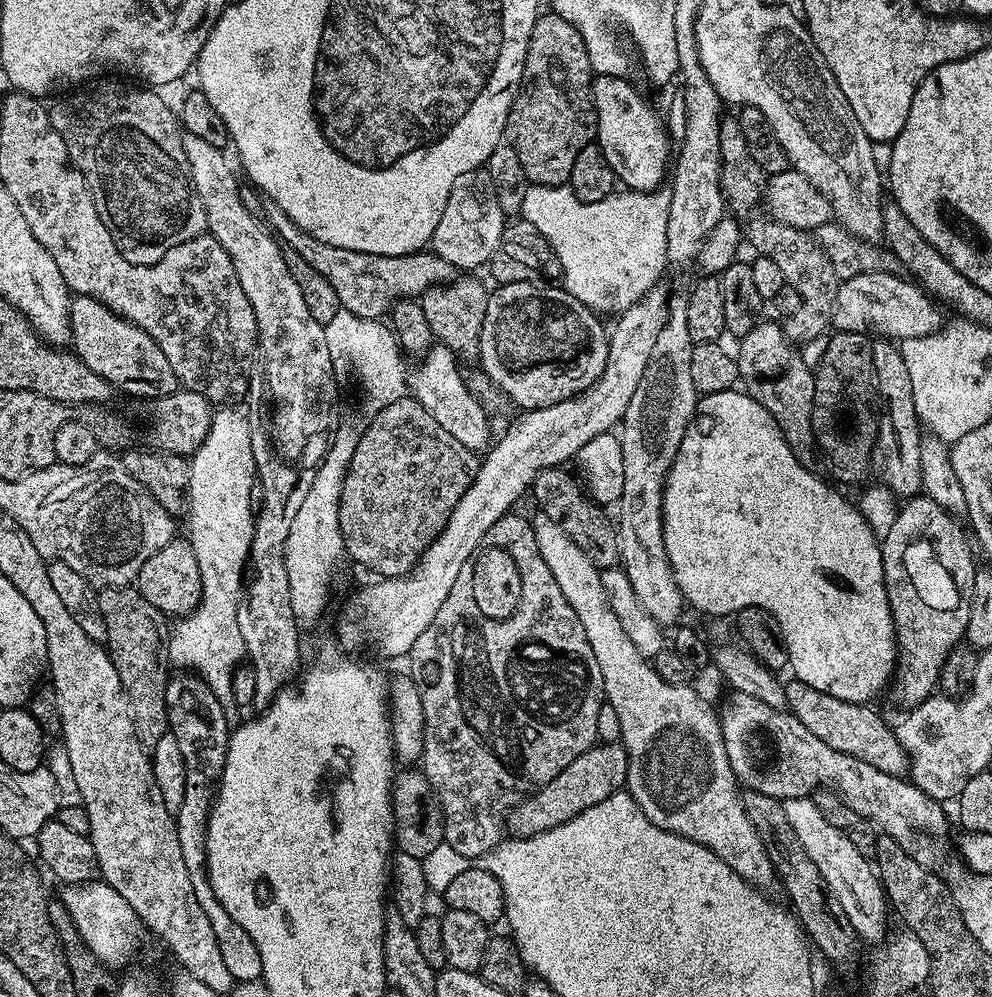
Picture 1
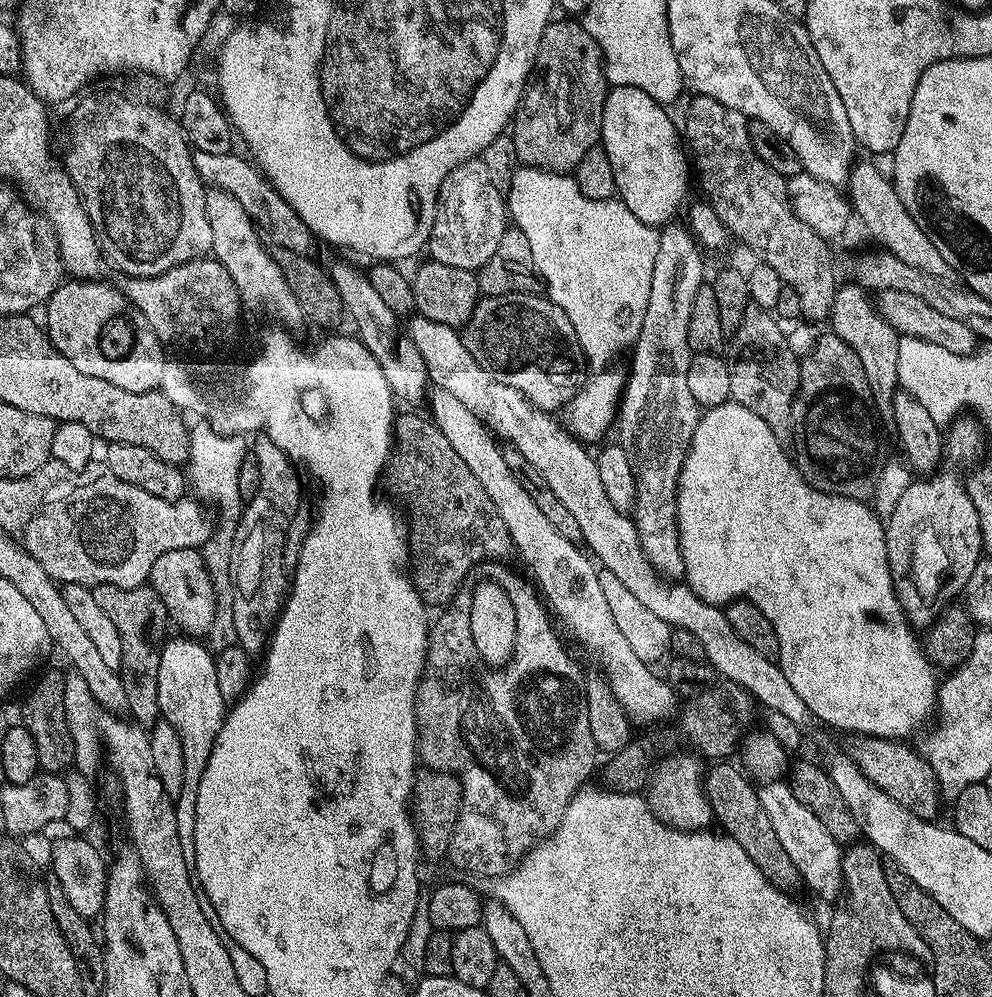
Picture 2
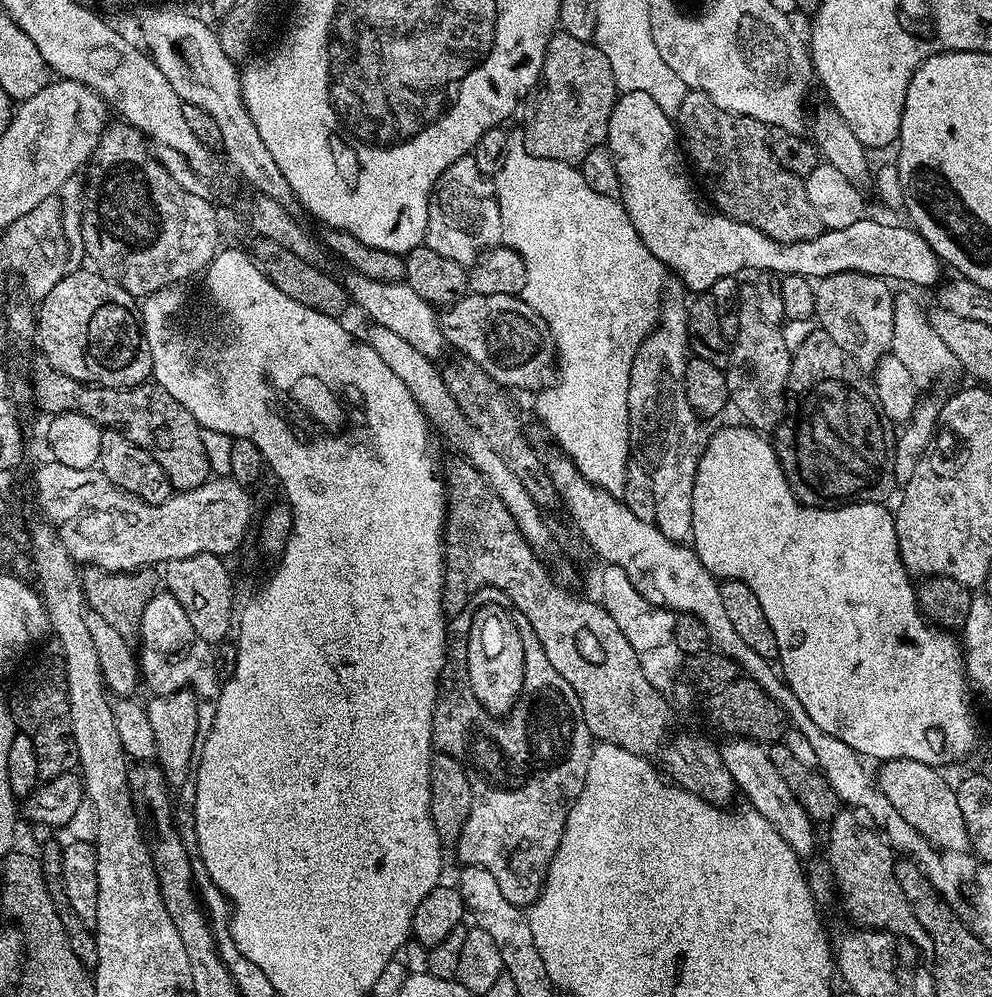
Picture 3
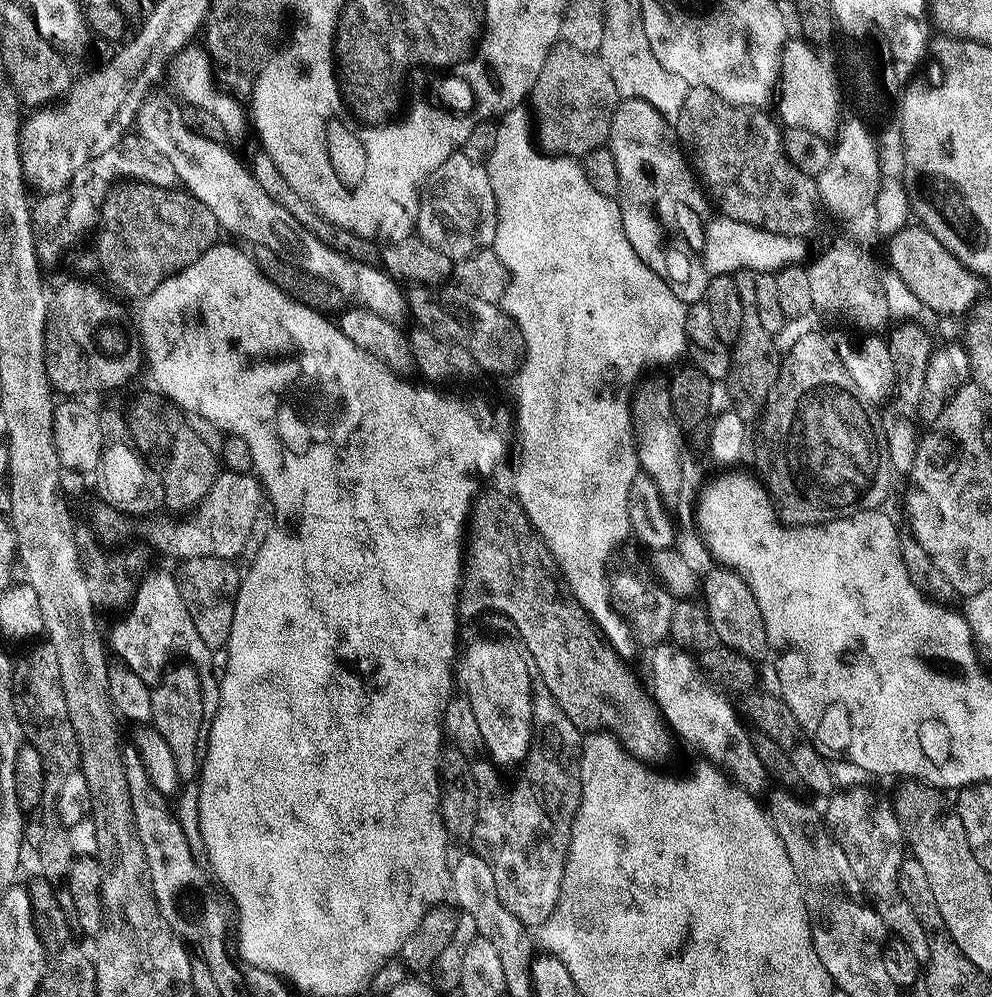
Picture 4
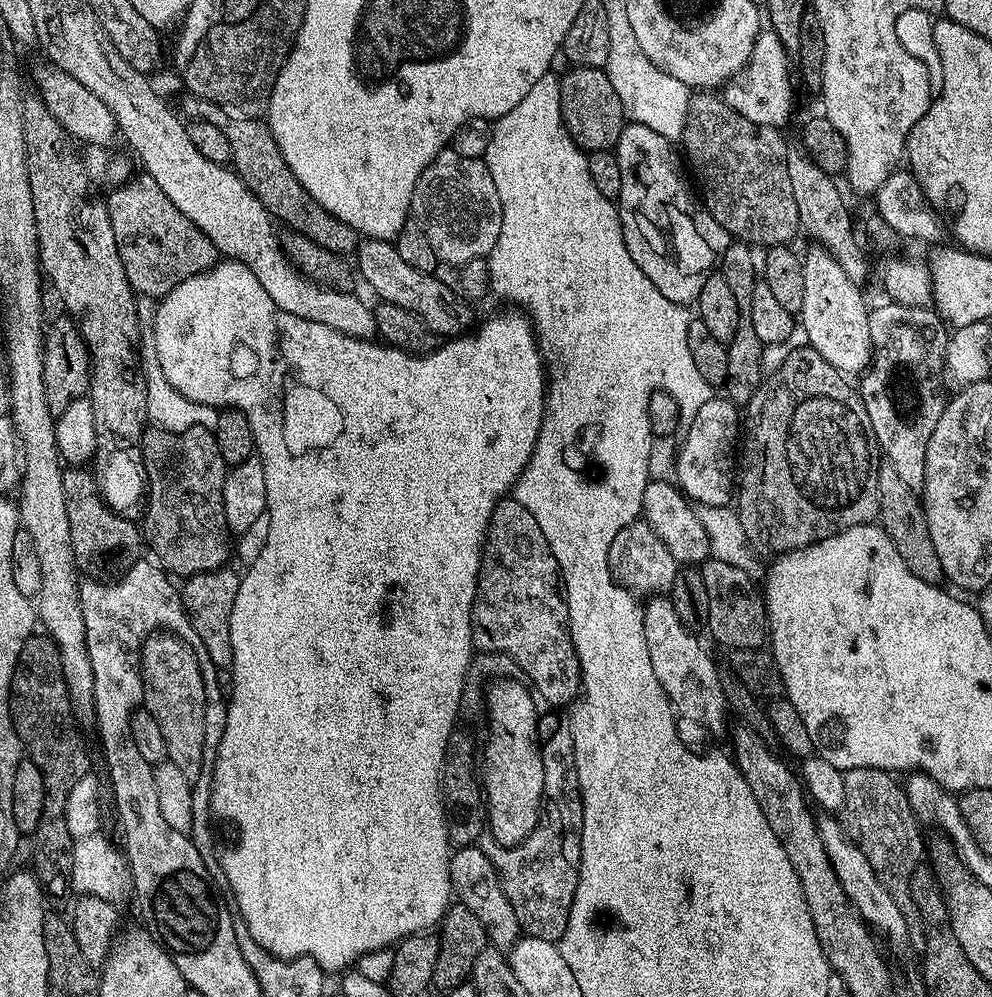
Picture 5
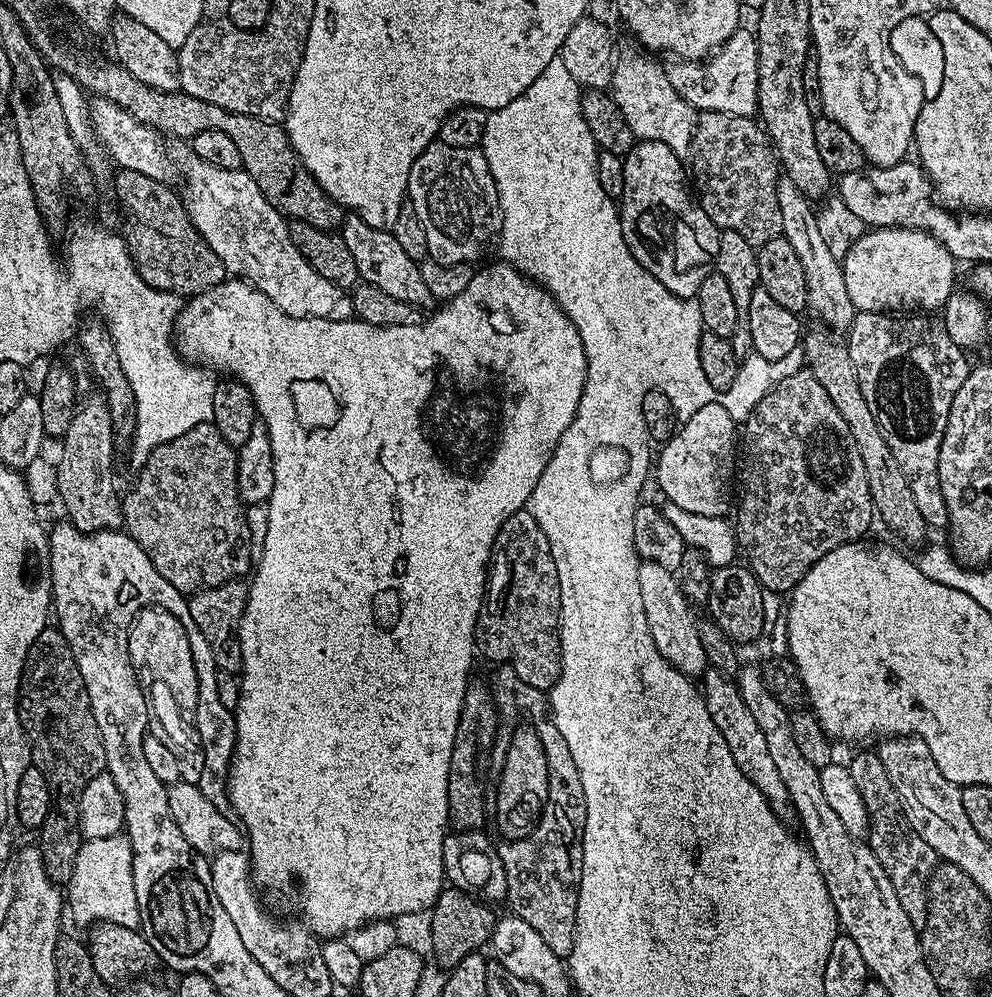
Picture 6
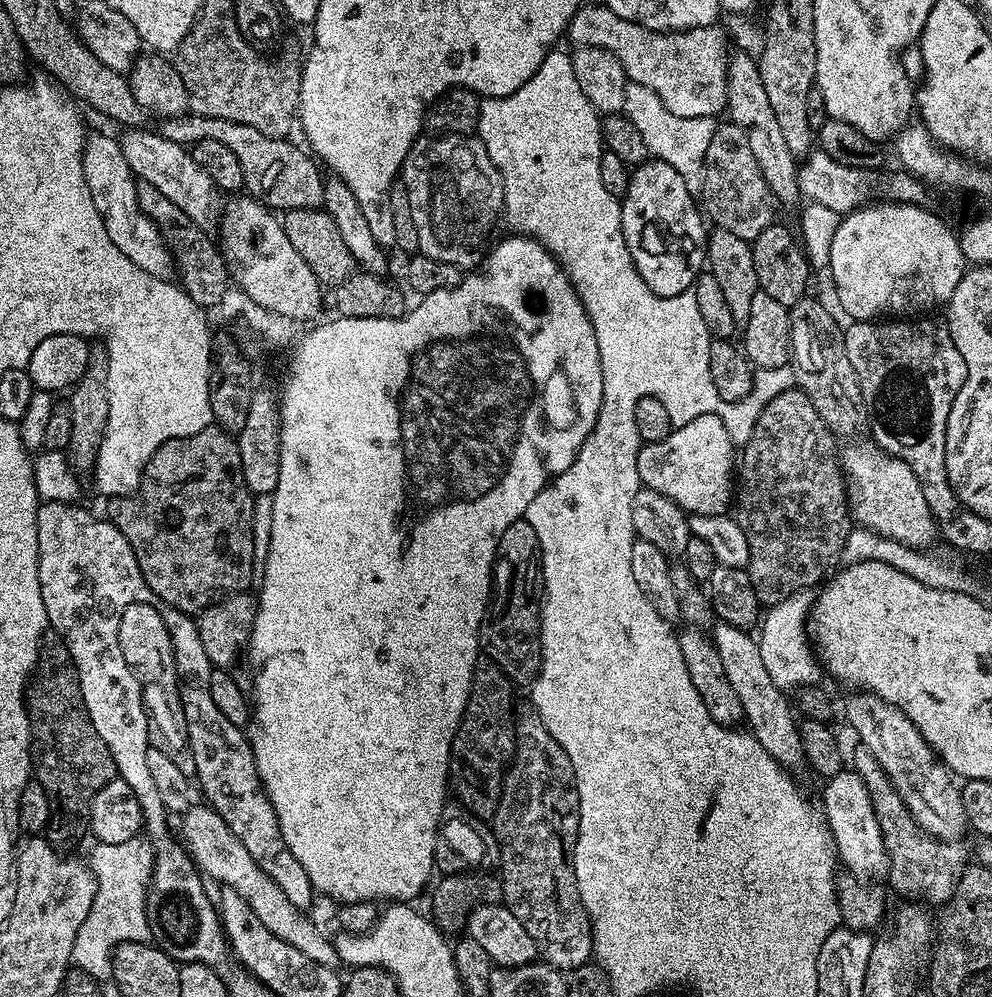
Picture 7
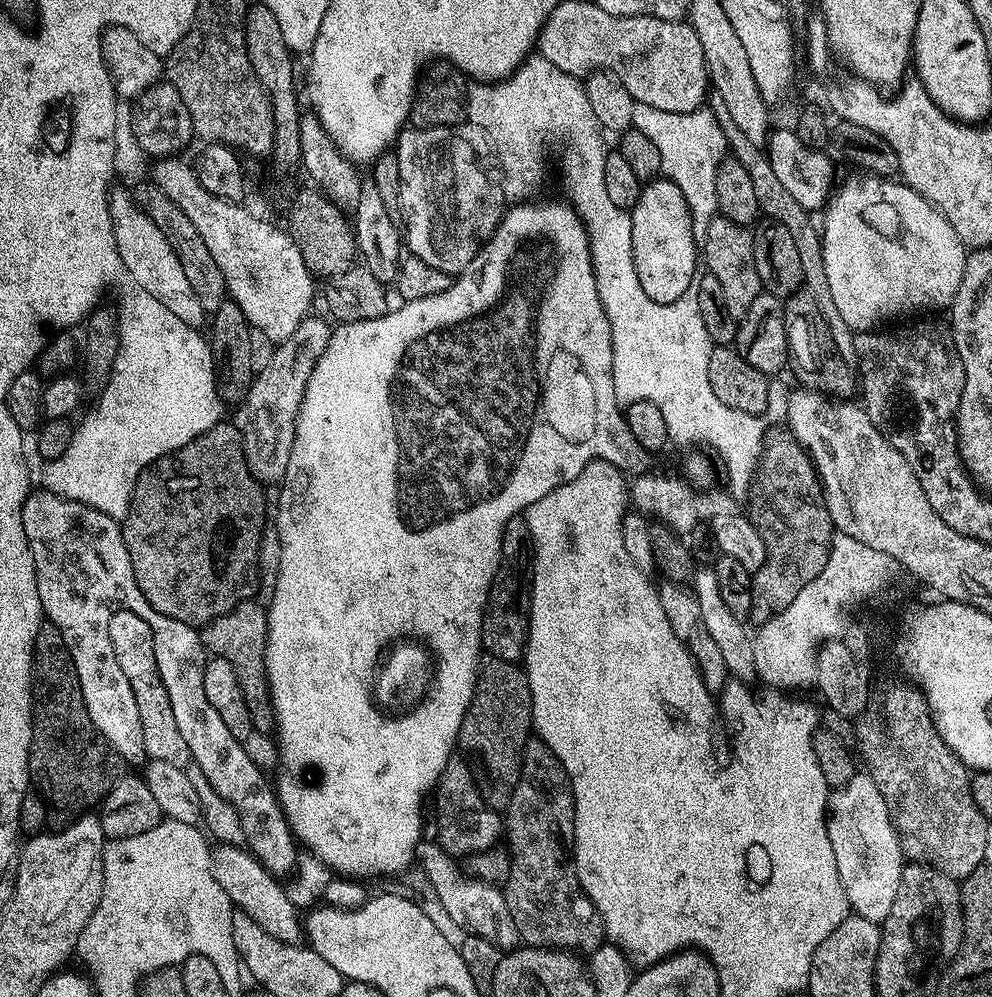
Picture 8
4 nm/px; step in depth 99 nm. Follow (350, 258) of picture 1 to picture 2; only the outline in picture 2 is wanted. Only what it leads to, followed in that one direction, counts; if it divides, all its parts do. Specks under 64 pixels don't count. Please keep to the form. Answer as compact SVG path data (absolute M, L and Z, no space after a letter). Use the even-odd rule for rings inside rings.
M202 151L192 152L192 165L200 176L203 183L216 187L219 191L227 192L228 195L238 199L242 208L246 210L251 219L259 226L266 228L269 241L275 246L282 246L285 251L309 253L314 242L314 235L302 220L301 216L285 198L282 197L275 186L268 181L260 168L231 152L226 155L205 154Z

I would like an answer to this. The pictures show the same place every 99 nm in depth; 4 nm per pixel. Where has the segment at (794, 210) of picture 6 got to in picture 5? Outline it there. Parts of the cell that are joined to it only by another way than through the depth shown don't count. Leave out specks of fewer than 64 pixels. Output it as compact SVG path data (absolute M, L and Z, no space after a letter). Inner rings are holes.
M811 246L802 252L802 310L798 314L798 324L806 328L809 345L830 366L842 374L860 374L872 362L872 343L870 342L870 304L860 293L861 285L852 280L838 266L836 259L825 248Z

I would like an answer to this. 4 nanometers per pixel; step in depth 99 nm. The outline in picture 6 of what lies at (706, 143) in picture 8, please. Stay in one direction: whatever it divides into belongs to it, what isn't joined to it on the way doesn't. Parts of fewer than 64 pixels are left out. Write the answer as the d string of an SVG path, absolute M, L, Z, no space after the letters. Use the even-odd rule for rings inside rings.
M621 51L617 55L610 85L612 100L618 110L622 110L633 137L662 142L670 146L670 150L674 150L677 156L687 157L692 146L692 134L698 123L697 117L692 117L695 116L694 109L679 96L674 86L670 86L667 71L651 64L643 56L645 53L640 52Z

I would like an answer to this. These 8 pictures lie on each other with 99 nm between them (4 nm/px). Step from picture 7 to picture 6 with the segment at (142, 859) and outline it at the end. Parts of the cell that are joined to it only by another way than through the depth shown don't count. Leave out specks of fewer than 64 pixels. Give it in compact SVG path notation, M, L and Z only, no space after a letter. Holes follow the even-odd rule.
M127 835L111 836L110 838L94 838L93 840L84 840L81 843L78 854L72 861L72 877L66 882L66 908L72 912L72 920L76 924L88 924L87 926L95 926L102 924L117 924L118 926L126 926L127 928L140 928L140 907L138 906L138 898L134 894L134 870L132 869L132 844L128 841Z

